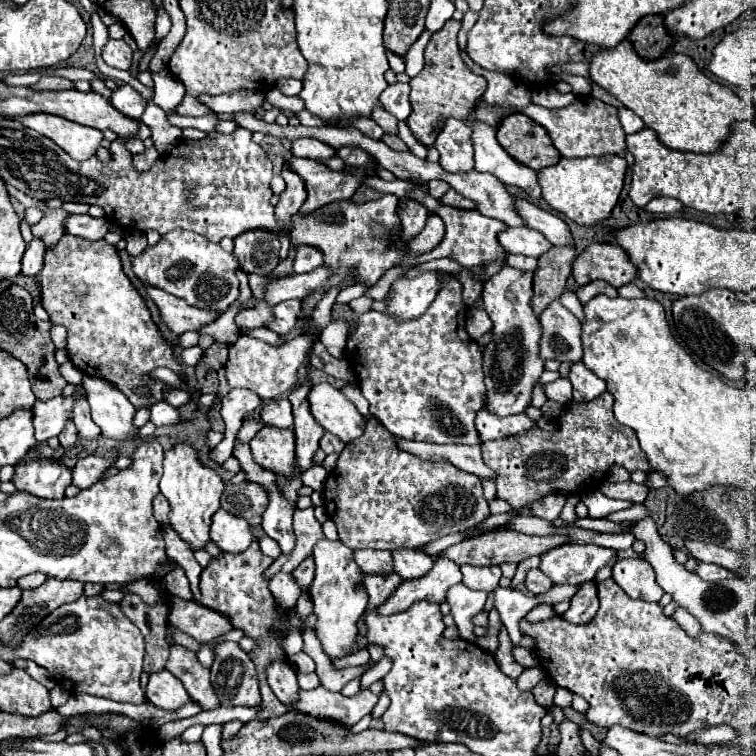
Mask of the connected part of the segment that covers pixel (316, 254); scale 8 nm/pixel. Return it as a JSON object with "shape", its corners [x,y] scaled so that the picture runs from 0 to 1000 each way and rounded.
{"shape":[[[399,323],[392,328],[392,344],[389,344],[389,360],[410,360],[413,354],[429,349],[429,336],[421,328],[413,328],[407,323]]]}

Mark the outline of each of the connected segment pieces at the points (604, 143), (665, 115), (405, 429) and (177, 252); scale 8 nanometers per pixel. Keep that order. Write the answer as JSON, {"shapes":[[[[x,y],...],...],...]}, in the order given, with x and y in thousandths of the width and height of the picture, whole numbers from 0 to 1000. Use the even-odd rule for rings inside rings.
{"shapes":[[[[786,127],[762,130],[754,140],[746,143],[720,143],[701,138],[693,143],[693,151],[709,159],[728,177],[730,190],[746,209],[772,209],[772,206],[802,206],[802,204],[825,204],[828,201],[828,177],[817,161],[815,143],[788,132]]],[[[833,53],[815,63],[791,66],[780,79],[780,103],[799,116],[828,143],[844,151],[857,169],[870,177],[870,185],[902,201],[944,201],[963,183],[963,167],[984,159],[987,135],[979,132],[963,114],[942,108],[931,101],[921,82],[907,71],[889,71],[889,77],[852,79],[841,71]]],[[[598,362],[582,365],[582,384],[571,405],[550,423],[529,423],[508,413],[484,413],[471,421],[471,434],[458,447],[458,468],[468,471],[466,487],[481,526],[489,532],[489,548],[521,577],[574,587],[632,587],[627,553],[643,534],[638,466],[616,442],[619,405],[611,397],[611,376]]],[[[251,304],[217,310],[209,317],[209,323],[196,325],[185,339],[175,344],[175,354],[185,370],[206,381],[214,381],[246,397],[254,405],[272,407],[278,413],[299,413],[302,405],[317,392],[315,368],[312,368],[312,354],[315,354],[312,339],[296,333],[291,323],[283,323]],[[243,354],[246,354],[246,365],[243,360],[238,360]]]]}

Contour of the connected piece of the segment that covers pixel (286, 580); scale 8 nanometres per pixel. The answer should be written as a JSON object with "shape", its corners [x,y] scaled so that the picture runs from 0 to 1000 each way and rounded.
{"shape":[[[365,759],[365,762],[360,762],[354,778],[360,783],[365,804],[384,807],[384,804],[392,802],[392,794],[397,791],[397,780],[392,778],[392,770],[389,770],[386,759]]]}

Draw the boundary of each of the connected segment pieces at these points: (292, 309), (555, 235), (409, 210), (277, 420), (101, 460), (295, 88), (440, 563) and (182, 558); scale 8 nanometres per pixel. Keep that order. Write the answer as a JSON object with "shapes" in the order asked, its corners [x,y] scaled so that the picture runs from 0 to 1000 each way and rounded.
{"shapes":[[[[378,397],[362,405],[365,413],[365,426],[354,429],[357,437],[362,437],[365,442],[376,444],[384,437],[389,437],[389,431],[394,429],[394,415],[399,410],[399,399],[397,397]]],[[[677,259],[677,262],[680,262],[680,275],[690,286],[696,299],[717,307],[720,315],[730,323],[757,323],[754,304],[743,288],[712,275],[709,270],[704,270],[696,262],[688,262],[688,259]]],[[[542,266],[537,270],[528,269],[525,283],[532,295],[533,317],[544,317],[561,302],[567,279],[554,267]]],[[[370,524],[354,534],[349,534],[344,553],[354,563],[365,566],[389,566],[389,550],[386,550],[386,534],[378,524]]],[[[146,598],[140,603],[124,603],[124,601],[119,601],[119,603],[106,606],[103,614],[95,622],[95,627],[98,627],[95,640],[103,643],[106,648],[122,643],[124,638],[130,638],[130,632],[135,630],[135,624],[151,614],[151,608],[153,608],[151,598]]],[[[372,103],[365,115],[378,127],[393,127],[399,119],[399,107],[389,103]]],[[[577,738],[574,751],[571,751],[571,757],[566,757],[566,762],[558,762],[556,767],[532,770],[519,783],[519,788],[513,788],[511,796],[503,799],[503,804],[497,804],[497,810],[503,815],[519,815],[519,812],[540,807],[545,799],[558,796],[558,794],[585,799],[585,796],[590,796],[593,778],[601,772],[608,772],[608,770],[611,770],[608,751],[603,746],[598,746],[598,741]]],[[[222,696],[217,698],[217,717],[220,717],[220,730],[222,730],[222,738],[235,743],[249,767],[251,767],[251,780],[254,780],[254,794],[265,796],[265,778],[262,778],[262,770],[265,770],[265,757],[267,757],[267,749],[259,743],[257,738],[257,730],[254,725],[246,720],[246,714],[238,712],[238,706]]]]}

